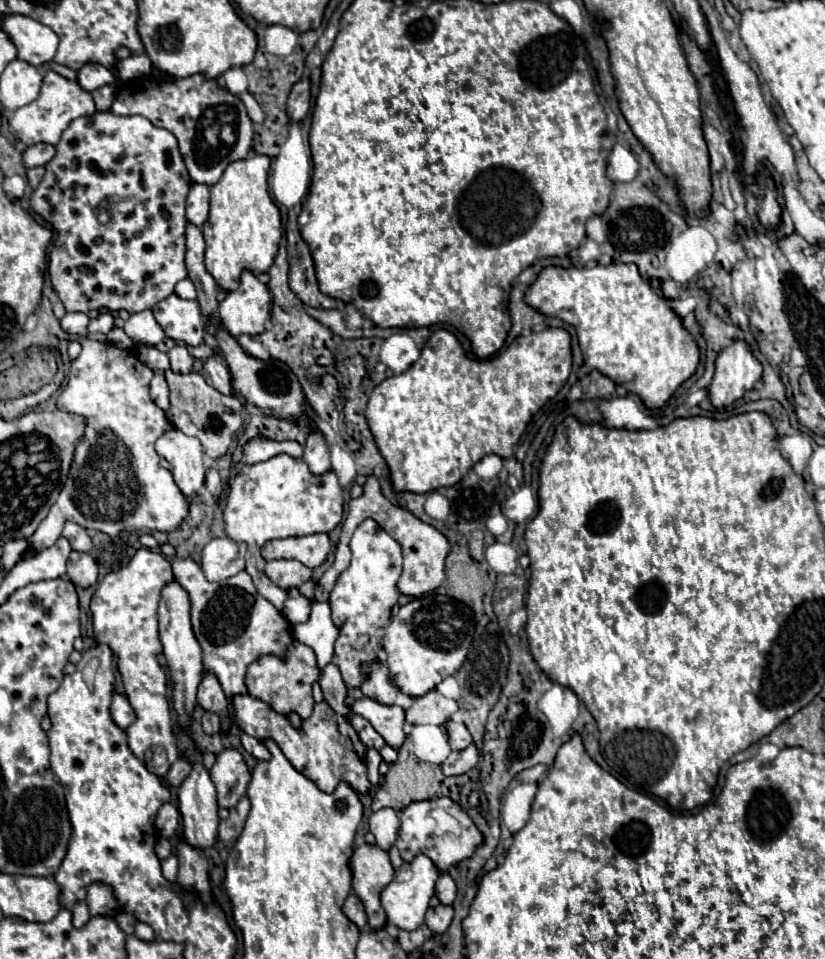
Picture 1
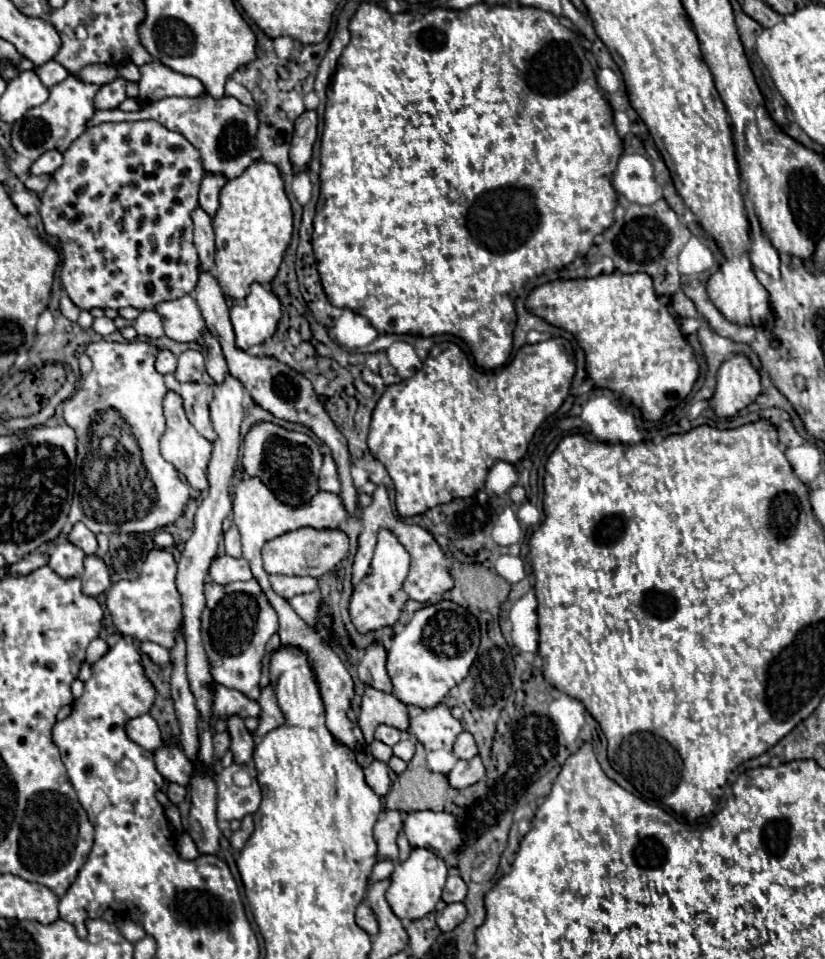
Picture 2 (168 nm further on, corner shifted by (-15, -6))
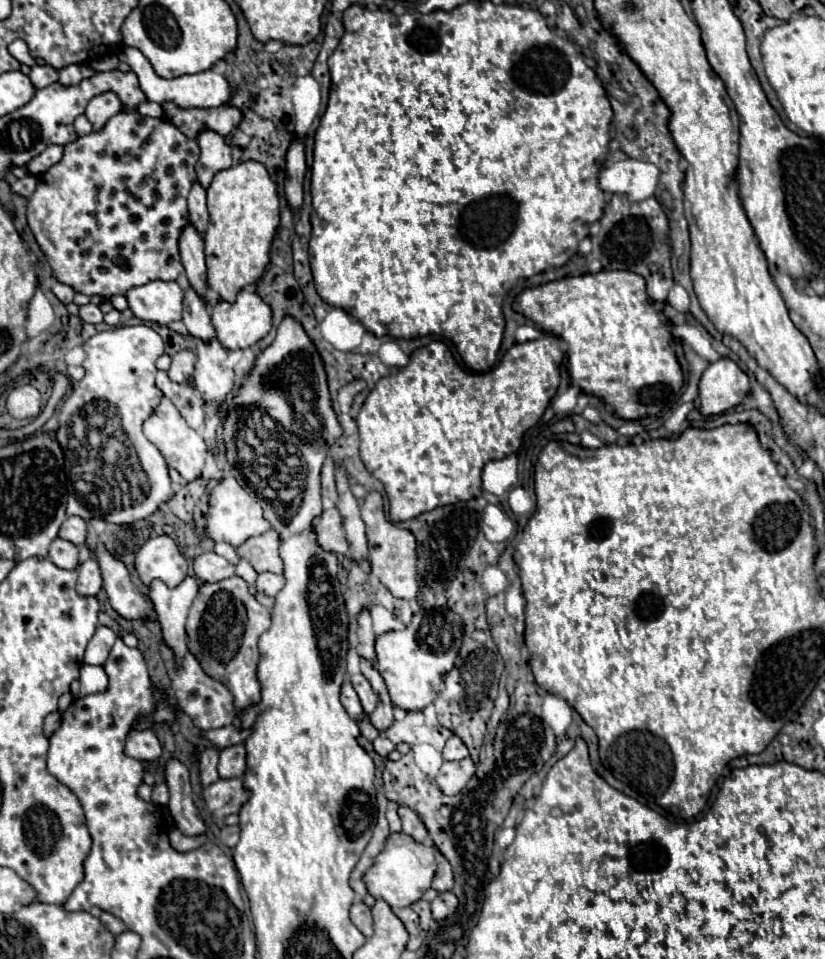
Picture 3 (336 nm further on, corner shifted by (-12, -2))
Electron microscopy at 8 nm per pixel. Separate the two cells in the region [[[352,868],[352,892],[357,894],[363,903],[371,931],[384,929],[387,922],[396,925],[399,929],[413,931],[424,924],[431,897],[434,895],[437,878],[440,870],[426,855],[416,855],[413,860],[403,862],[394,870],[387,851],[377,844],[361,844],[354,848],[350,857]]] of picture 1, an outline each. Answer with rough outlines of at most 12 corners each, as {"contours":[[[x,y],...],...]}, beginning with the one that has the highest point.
{"contours":[[[361,844],[350,857],[352,892],[371,931],[386,926],[381,891],[393,881],[387,851]],[[426,855],[395,870],[381,891],[388,922],[424,924],[440,870]]]}

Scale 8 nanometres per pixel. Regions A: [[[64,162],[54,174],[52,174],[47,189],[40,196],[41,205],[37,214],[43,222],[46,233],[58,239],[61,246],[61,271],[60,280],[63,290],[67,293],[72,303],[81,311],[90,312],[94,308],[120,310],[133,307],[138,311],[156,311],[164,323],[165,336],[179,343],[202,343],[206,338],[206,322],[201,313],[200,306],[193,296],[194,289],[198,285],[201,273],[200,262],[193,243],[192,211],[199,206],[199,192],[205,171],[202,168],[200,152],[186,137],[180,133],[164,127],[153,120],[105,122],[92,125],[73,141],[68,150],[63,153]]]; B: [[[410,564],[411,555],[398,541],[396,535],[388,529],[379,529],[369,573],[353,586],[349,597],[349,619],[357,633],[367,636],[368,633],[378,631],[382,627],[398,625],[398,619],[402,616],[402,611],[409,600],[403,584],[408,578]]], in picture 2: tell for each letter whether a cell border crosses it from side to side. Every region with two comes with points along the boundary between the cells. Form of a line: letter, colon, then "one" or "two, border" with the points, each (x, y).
A: two, border (192, 294), (184, 294), (173, 300), (164, 300), (155, 310)
B: one

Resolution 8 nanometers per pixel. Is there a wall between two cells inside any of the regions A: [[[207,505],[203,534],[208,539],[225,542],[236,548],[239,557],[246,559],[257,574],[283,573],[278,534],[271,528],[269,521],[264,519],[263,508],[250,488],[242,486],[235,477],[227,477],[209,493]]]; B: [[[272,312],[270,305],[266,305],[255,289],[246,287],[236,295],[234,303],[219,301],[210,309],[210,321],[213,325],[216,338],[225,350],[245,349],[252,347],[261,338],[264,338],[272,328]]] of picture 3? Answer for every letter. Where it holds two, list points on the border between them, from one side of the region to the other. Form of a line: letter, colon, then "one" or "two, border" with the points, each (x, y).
A: two, border (271, 528), (260, 534), (249, 536), (236, 548)
B: one

